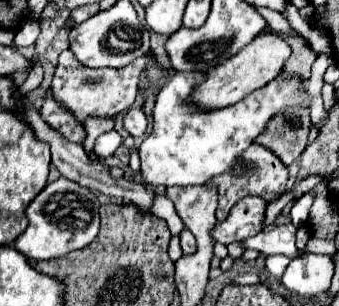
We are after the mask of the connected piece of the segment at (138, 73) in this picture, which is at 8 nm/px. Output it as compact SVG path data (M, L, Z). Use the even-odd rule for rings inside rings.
M65 50L59 56L57 74L55 74L53 84L51 84L51 96L53 96L53 100L57 100L65 110L69 110L83 124L89 116L113 118L113 116L125 112L135 102L141 80L145 80L147 84L157 84L161 78L163 78L161 70L153 64L151 54L137 58L123 68L97 68L97 70L93 70L93 68L83 68L75 60L75 56L71 56L71 52ZM89 78L93 78L97 82L89 84L87 82Z

